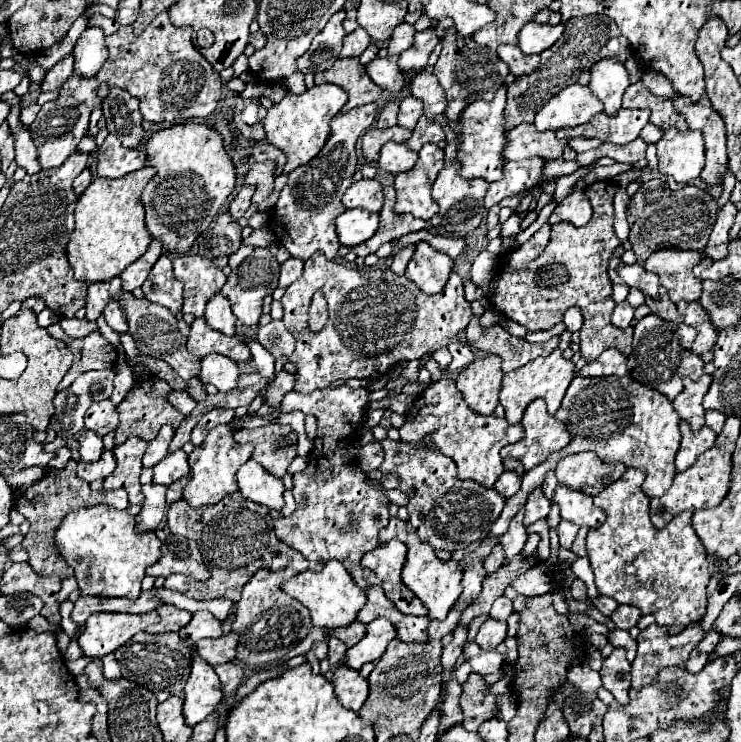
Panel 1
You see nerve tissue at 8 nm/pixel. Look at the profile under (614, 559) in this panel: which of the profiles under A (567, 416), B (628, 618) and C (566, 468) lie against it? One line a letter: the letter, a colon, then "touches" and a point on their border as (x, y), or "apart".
A: touches (643, 481)
B: touches (633, 606)
C: touches (611, 483)

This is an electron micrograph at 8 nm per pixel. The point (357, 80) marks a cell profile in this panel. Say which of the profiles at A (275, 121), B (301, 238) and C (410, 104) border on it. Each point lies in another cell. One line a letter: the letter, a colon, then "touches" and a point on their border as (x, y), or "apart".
A: touches (339, 86)
B: touches (358, 106)
C: apart

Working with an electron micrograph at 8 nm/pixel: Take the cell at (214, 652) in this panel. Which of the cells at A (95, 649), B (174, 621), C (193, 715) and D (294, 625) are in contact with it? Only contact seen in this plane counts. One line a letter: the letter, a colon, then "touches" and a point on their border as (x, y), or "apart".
A: apart
B: apart
C: touches (203, 657)
D: touches (238, 641)

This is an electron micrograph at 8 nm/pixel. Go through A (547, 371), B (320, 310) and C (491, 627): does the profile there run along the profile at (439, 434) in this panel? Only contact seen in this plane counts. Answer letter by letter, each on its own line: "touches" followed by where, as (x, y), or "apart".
A: touches (511, 422)
B: apart
C: apart

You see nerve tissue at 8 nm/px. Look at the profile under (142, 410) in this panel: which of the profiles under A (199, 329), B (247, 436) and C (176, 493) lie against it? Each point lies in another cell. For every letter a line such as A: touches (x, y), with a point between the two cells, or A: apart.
A: apart
B: apart
C: apart

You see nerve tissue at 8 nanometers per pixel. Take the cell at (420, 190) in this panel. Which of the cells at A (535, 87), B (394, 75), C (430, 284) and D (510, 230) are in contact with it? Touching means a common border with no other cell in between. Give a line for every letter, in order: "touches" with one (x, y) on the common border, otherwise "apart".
A: apart
B: apart
C: apart
D: apart

